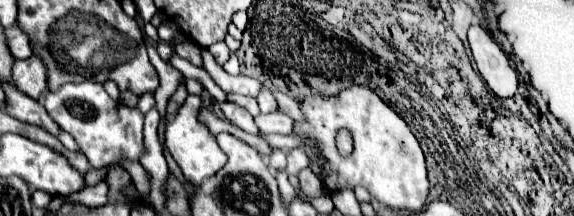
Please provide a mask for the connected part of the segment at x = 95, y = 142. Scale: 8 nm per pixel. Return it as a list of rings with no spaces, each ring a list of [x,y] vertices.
[[[69,82],[57,92],[47,90],[45,110],[77,140],[93,168],[109,166],[119,158],[139,160],[143,154],[143,114],[137,108],[111,100],[97,82]]]

